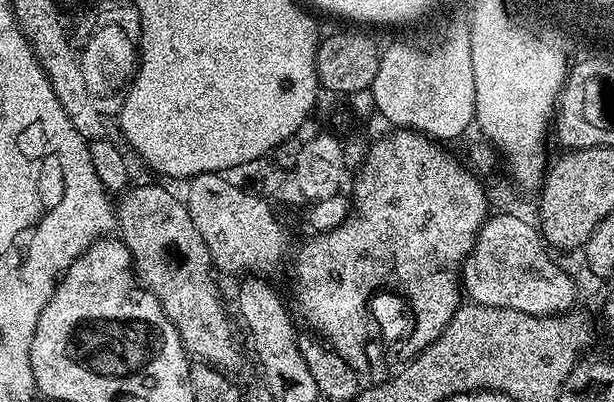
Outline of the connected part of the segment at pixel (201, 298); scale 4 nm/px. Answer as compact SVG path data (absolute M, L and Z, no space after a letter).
M129 185L119 195L114 209L118 234L130 252L137 278L155 296L158 304L162 304L193 359L236 376L244 366L244 350L228 319L206 240L198 236L187 205L181 199L179 202L166 187L136 185Z

